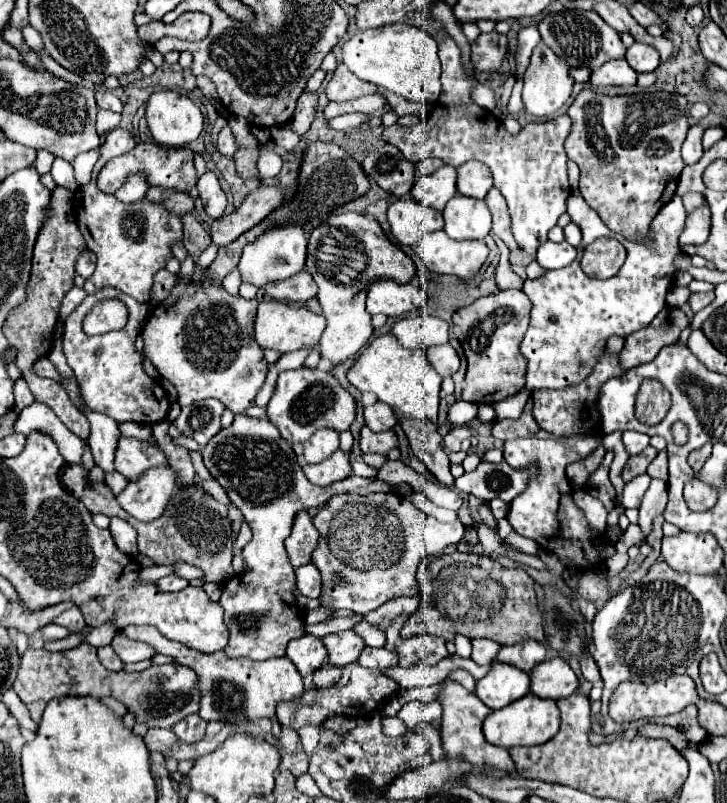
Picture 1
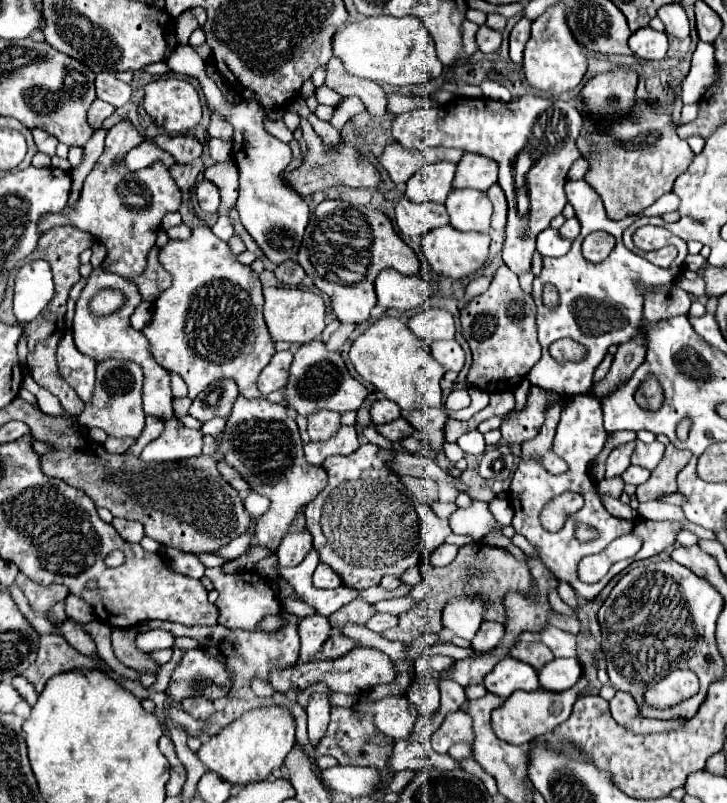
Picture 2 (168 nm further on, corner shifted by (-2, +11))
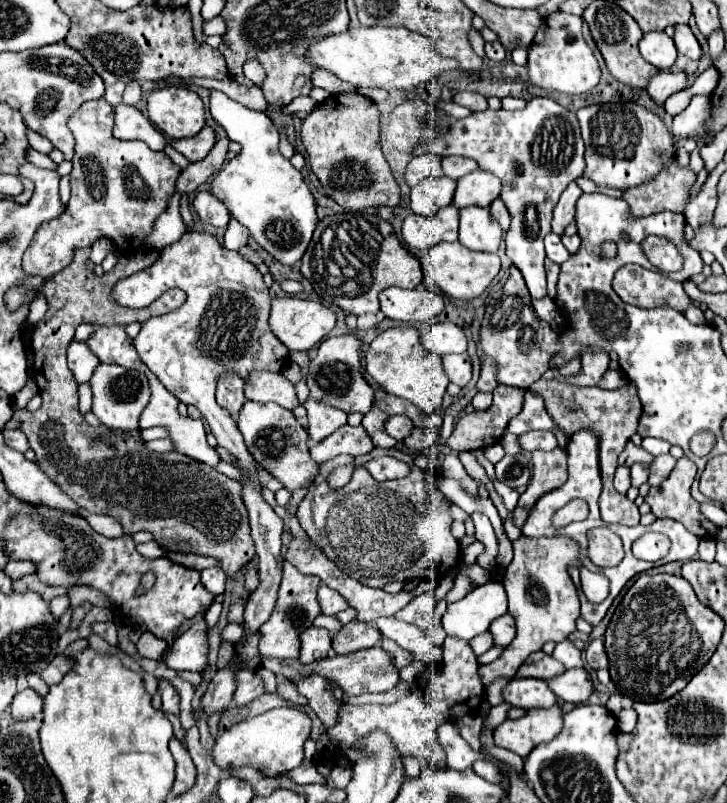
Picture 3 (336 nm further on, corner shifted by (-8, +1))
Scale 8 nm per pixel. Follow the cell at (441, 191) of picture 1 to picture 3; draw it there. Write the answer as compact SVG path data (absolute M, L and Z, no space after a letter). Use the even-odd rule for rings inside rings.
M428 178L422 180L410 192L410 208L414 214L434 216L440 208L452 204L456 182L452 178Z

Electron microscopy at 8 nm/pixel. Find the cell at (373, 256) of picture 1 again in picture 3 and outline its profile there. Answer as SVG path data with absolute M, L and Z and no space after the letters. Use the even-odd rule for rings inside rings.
M372 210L334 214L318 222L312 242L300 260L300 272L322 300L338 304L350 314L376 314L378 294L388 286L416 288L422 278L422 264L400 244L392 226Z

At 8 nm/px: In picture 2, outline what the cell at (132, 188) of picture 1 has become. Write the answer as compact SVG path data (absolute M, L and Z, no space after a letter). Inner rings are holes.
M150 140L132 148L126 158L124 158L124 164L130 172L138 172L142 168L148 168L156 162L162 162L164 166L172 166L174 164L174 158L170 154L166 154L164 150L160 150L156 144L152 144Z

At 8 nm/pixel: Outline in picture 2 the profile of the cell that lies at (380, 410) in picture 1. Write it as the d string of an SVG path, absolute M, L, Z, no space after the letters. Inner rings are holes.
M376 400L370 408L370 414L372 414L372 422L374 424L386 424L386 422L392 422L396 418L400 418L400 406L394 404L392 400Z

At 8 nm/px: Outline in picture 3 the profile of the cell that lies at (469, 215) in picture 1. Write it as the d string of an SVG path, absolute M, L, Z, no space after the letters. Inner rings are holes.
M468 206L460 210L460 242L468 250L496 252L502 240L502 228L488 208Z

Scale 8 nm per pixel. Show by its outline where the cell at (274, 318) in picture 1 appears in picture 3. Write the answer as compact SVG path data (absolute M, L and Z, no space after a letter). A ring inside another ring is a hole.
M284 296L272 300L272 312L270 312L270 328L274 336L288 348L288 350L310 350L318 342L322 342L328 332L336 324L336 314L314 300L302 300L296 296Z

